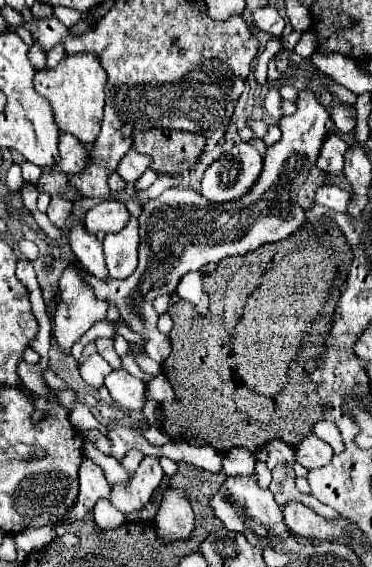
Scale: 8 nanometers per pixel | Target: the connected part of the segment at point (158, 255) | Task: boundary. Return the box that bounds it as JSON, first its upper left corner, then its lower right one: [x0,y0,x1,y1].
[80,90,336,364]

